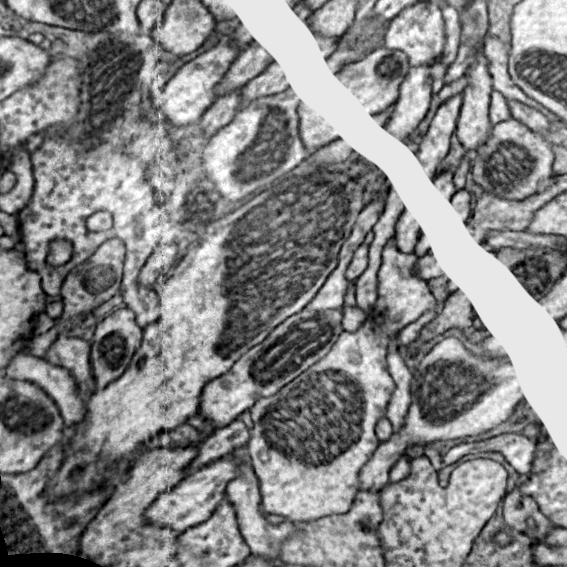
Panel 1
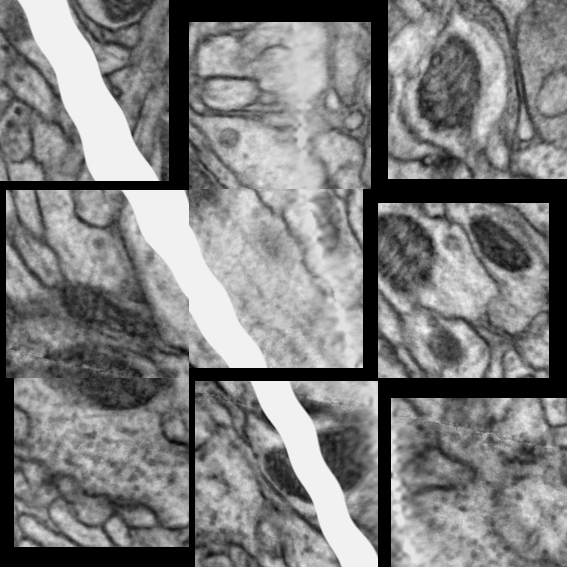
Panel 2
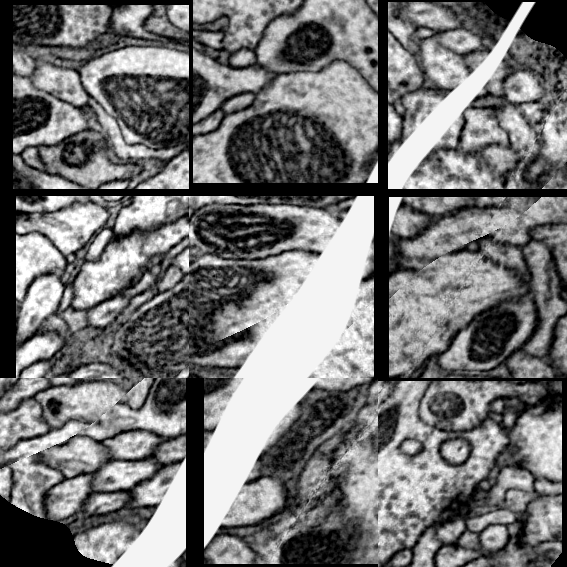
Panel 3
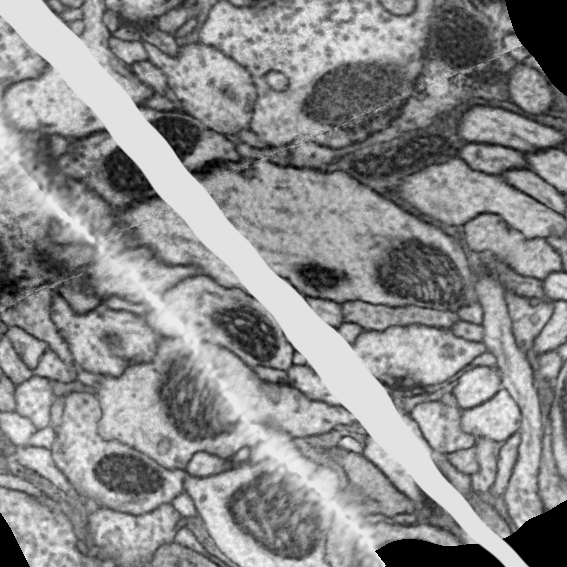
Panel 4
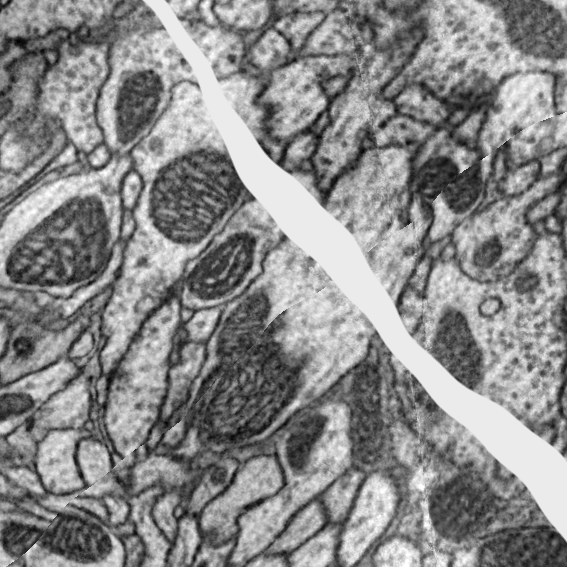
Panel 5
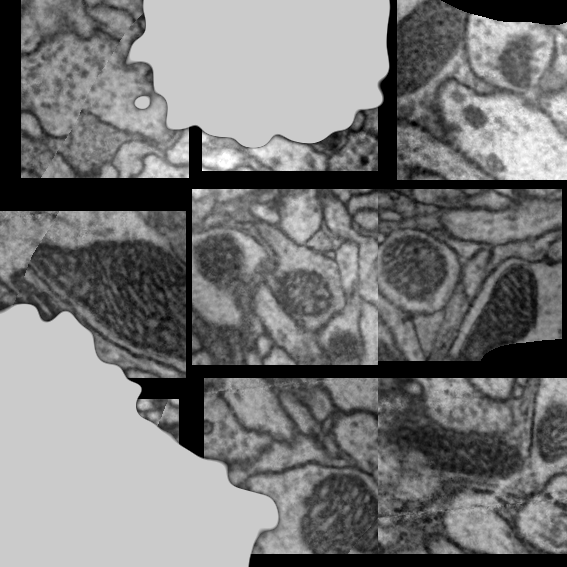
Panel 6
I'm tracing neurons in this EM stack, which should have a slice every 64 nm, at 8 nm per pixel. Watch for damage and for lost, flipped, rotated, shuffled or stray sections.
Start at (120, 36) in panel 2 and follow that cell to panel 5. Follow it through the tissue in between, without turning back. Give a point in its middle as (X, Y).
(117, 508)

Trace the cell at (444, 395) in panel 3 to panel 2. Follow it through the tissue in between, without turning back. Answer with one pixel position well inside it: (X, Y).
(226, 499)

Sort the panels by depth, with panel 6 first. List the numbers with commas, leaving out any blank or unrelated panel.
6, 1, 3, 5, 4, 2

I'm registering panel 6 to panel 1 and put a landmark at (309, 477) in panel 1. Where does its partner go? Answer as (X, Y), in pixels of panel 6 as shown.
(296, 526)

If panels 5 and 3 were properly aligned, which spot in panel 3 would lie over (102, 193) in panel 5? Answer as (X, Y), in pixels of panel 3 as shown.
(213, 87)

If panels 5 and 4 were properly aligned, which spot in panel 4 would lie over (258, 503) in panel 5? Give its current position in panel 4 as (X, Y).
(508, 227)

